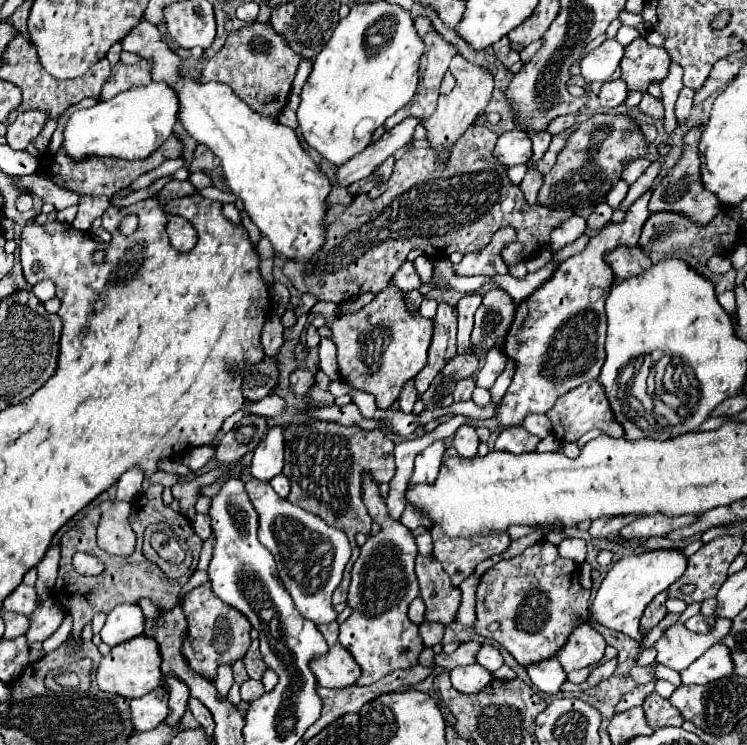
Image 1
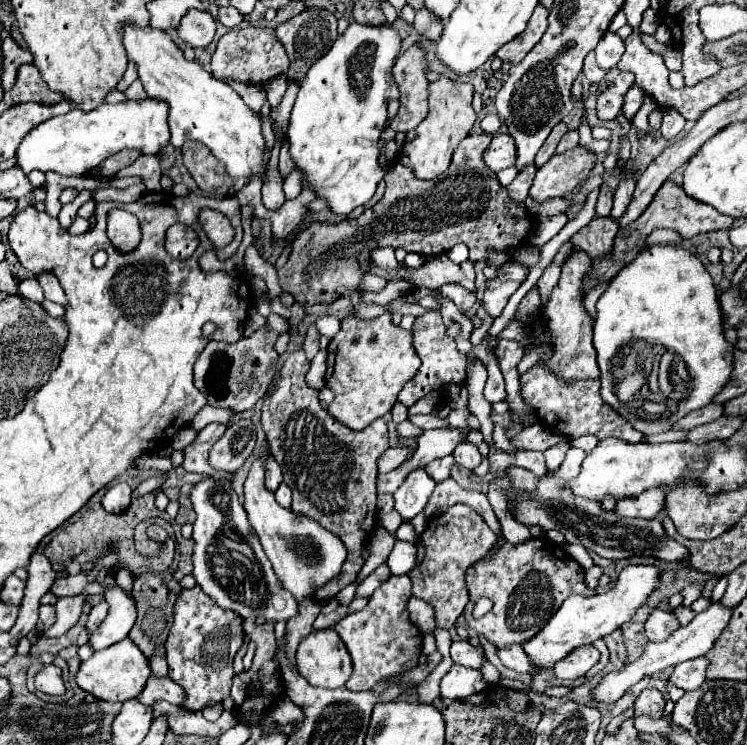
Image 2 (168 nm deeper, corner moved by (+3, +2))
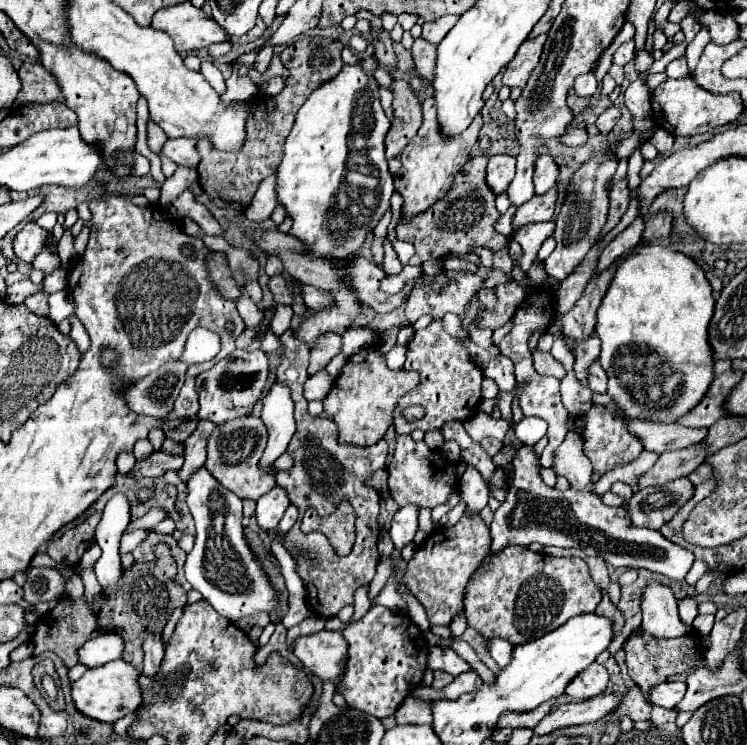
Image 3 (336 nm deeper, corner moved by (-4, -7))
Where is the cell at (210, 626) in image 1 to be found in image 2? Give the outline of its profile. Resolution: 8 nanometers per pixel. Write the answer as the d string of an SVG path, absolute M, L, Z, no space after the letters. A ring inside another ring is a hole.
M199 585L183 589L175 603L175 621L167 637L167 661L169 677L179 683L185 693L185 709L201 711L207 703L221 703L229 697L233 679L233 657L243 645L243 619L237 613L221 609L211 597L207 597Z

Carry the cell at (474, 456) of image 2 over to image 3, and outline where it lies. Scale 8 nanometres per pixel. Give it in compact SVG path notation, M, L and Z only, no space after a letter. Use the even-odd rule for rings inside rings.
M474 466L466 468L464 476L460 478L458 492L460 492L462 502L466 504L466 512L464 514L480 514L480 510L488 504L486 482L478 474L478 470L474 470Z

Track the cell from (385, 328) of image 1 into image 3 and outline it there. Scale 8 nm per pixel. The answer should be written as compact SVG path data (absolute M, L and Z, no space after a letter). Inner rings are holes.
M368 346L348 360L342 374L336 378L334 388L324 398L324 412L334 418L340 442L362 448L372 446L374 442L382 440L384 432L392 424L392 410L396 406L396 400L410 392L416 384L416 372L388 370L384 364L384 354L380 354L376 346Z

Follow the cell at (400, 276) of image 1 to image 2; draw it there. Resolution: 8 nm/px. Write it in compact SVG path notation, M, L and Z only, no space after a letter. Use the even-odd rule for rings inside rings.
M365 275L365 277L363 277L363 283L361 283L361 289L363 289L363 291L375 291L375 293L379 293L379 291L385 289L387 283L389 283L389 281L383 281L381 277Z

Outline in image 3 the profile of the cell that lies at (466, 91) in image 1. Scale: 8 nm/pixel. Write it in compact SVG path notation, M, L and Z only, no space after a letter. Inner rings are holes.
M426 98L422 104L422 112L424 112L424 122L418 130L418 134L408 142L408 146L404 148L404 152L400 154L402 160L402 168L400 172L394 176L394 186L396 192L402 196L404 204L402 204L402 218L410 220L422 212L426 212L434 202L438 202L440 198L446 196L446 192L450 190L454 176L460 172L460 168L464 166L464 162L470 156L472 146L478 140L478 132L482 128L482 116L476 116L474 122L458 136L454 138L444 138L438 130L438 120L436 120L436 106L434 106L434 98Z

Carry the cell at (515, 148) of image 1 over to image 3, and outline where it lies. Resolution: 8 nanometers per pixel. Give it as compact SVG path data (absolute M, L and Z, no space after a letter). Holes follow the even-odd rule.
M502 154L502 156L490 156L488 166L486 166L486 184L494 194L506 192L506 186L512 182L516 170L516 158Z

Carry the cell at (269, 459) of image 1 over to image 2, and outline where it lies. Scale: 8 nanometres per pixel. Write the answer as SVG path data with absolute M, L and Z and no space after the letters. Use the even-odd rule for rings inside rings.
M267 455L265 457L265 485L267 485L267 489L275 491L281 485L281 481L283 481L283 473L281 473L279 465L273 461L271 455Z

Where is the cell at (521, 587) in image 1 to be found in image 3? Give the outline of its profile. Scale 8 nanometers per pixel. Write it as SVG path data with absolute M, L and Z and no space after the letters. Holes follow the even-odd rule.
M508 546L494 556L488 570L474 574L466 586L464 598L464 614L468 624L474 626L484 638L504 638L510 644L530 642L554 630L554 626L562 626L574 614L588 614L602 600L602 590L594 584L588 564L582 558L554 558L548 554L534 554L528 548Z

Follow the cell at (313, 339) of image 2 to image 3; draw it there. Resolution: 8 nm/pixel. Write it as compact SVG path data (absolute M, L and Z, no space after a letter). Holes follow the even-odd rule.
M326 334L318 346L310 352L310 364L308 364L308 376L314 376L316 372L324 370L328 366L328 362L342 352L342 344L340 344L340 336L336 334Z

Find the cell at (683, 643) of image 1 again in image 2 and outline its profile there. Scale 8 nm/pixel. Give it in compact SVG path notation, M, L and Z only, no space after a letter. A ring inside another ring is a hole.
M653 609L651 617L645 623L645 633L647 633L649 641L665 641L679 627L681 625L679 625L679 621L677 621L677 617L673 613Z

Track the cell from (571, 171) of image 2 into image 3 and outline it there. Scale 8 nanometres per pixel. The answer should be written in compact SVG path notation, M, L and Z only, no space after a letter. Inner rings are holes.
M550 190L548 194L534 196L526 204L522 204L512 218L512 238L516 236L520 226L550 220L554 214L554 202L556 202L556 190Z

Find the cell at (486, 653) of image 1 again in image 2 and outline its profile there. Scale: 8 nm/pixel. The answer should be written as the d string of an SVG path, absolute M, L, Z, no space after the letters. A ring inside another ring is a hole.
M455 641L451 643L451 659L457 665L481 669L483 663L487 663L487 655L481 647L473 647L469 641Z

